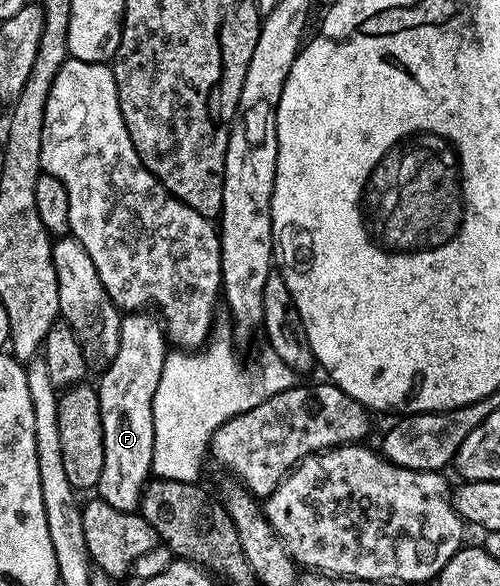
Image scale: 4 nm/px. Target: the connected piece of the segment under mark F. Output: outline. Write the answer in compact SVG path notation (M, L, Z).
M131 310L120 322L120 349L98 377L97 391L103 415L103 449L105 466L97 485L98 495L109 506L122 512L140 507L143 489L152 475L153 462L153 394L161 382L161 370L169 351L165 328L147 310Z

